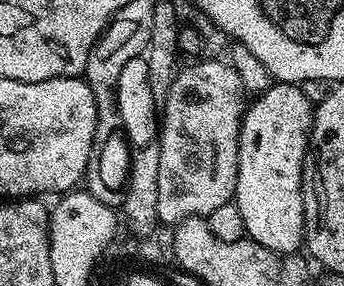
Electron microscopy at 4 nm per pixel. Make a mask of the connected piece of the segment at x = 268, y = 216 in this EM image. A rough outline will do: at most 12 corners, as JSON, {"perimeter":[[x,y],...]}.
{"perimeter":[[274,84],[246,107],[233,199],[247,237],[304,245],[313,105]]}

